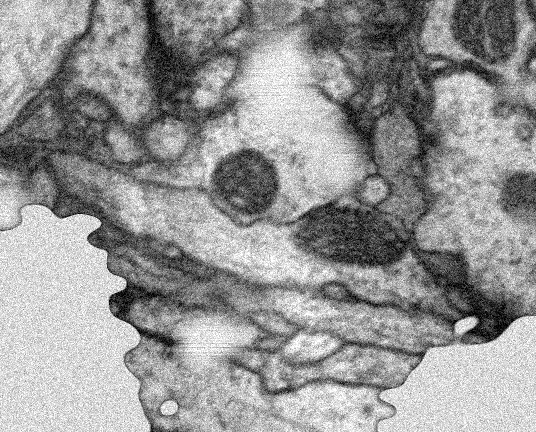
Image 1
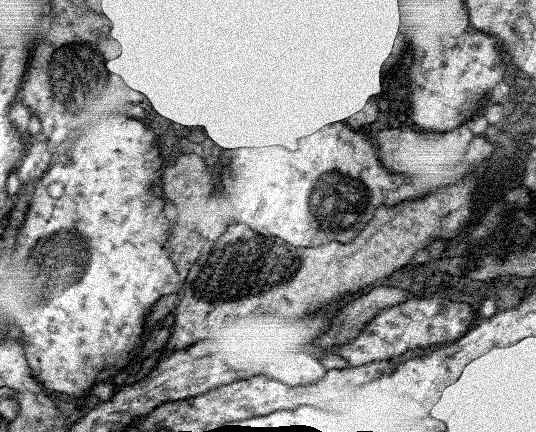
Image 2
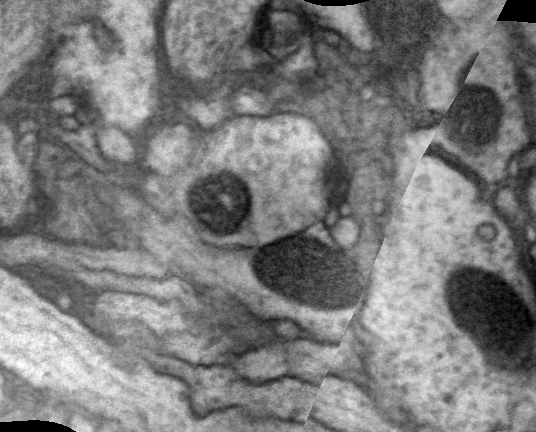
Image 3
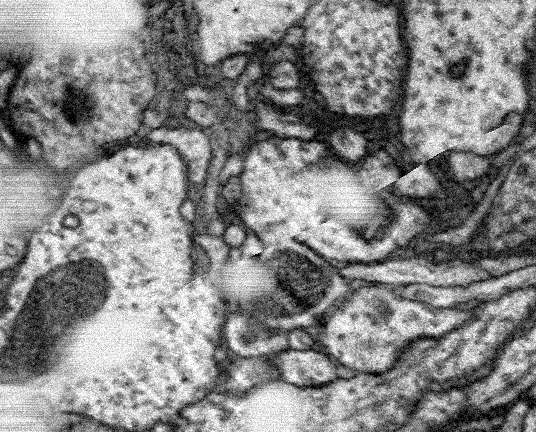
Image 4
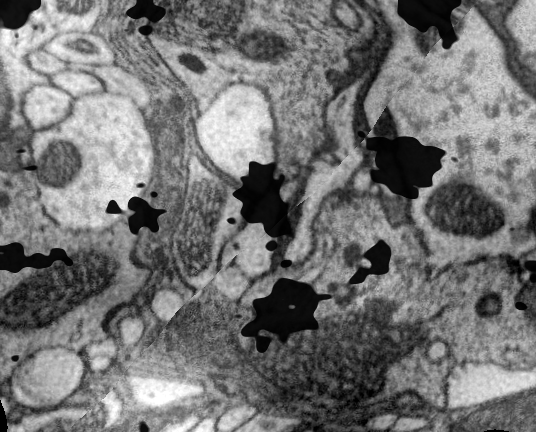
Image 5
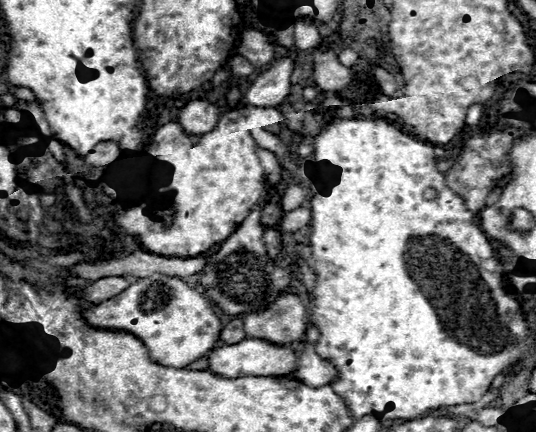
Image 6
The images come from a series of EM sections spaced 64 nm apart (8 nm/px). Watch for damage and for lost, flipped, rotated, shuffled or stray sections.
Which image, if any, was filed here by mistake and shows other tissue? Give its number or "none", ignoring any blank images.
5

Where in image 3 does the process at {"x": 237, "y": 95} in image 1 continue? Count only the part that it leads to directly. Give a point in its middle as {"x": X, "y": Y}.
{"x": 248, "y": 101}

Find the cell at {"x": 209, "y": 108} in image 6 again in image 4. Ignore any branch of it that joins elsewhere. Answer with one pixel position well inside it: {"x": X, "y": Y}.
{"x": 349, "y": 146}

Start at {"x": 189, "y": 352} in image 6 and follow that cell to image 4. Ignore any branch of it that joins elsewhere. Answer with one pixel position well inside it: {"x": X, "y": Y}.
{"x": 366, "y": 332}

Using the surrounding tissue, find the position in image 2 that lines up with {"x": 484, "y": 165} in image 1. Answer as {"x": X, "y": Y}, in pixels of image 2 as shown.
{"x": 100, "y": 218}

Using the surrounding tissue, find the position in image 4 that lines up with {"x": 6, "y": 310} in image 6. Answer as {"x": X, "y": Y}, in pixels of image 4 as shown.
{"x": 526, "y": 314}

